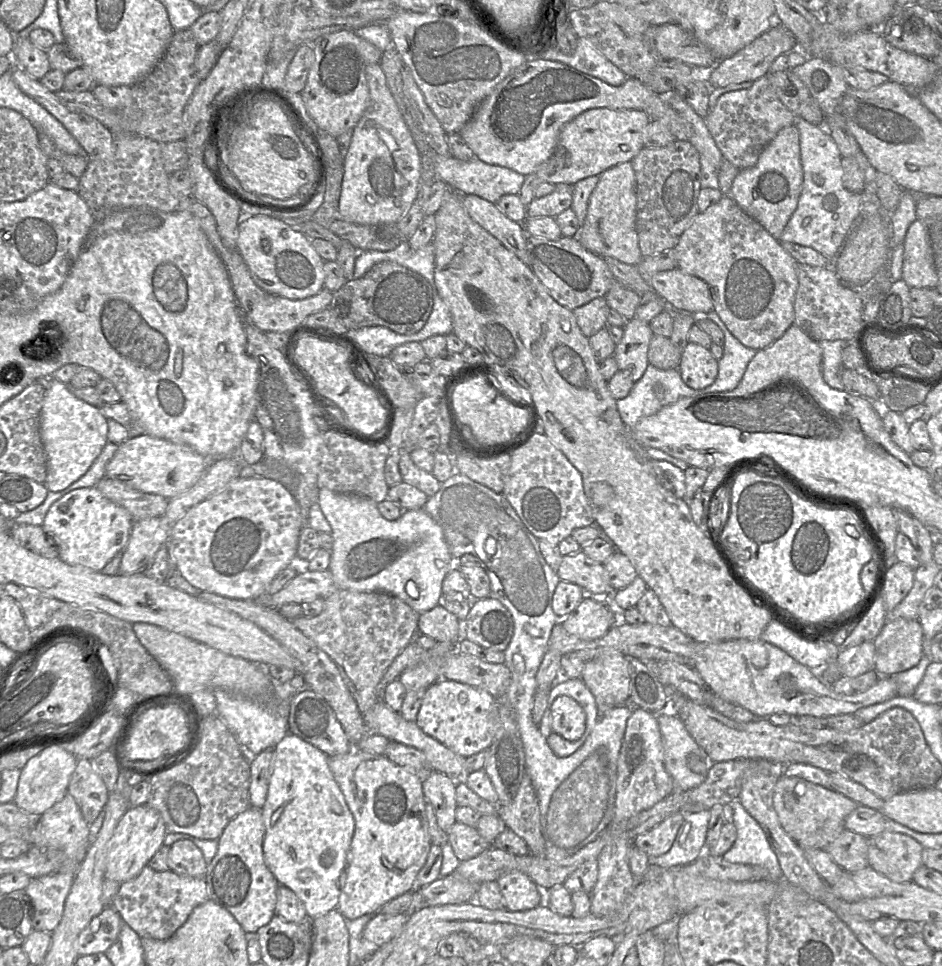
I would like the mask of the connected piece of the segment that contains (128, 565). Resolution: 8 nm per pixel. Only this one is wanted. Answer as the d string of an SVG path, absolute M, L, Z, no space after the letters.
M161 516L134 521L128 543L123 549L119 574L145 572L161 546L169 541L171 527Z

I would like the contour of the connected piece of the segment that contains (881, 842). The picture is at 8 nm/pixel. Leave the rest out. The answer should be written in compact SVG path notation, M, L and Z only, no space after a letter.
M884 831L877 835L869 836L867 842L869 866L894 882L913 881L914 872L923 865L922 845L905 834Z

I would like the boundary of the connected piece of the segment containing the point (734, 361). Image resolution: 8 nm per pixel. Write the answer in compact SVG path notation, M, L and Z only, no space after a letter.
M714 310L701 316L712 320L724 335L723 355L718 361L718 375L713 384L702 390L692 389L683 380L679 380L678 384L676 384L681 389L678 391L679 399L735 389L742 380L748 364L757 352L757 350L748 348L738 341L728 331Z

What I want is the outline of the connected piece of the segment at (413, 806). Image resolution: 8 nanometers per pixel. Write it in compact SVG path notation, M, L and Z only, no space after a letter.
M357 747L345 754L328 756L328 765L355 821L338 900L338 911L344 919L354 920L376 914L387 902L414 890L414 880L426 862L431 845L425 817L422 775L393 763L384 755Z

